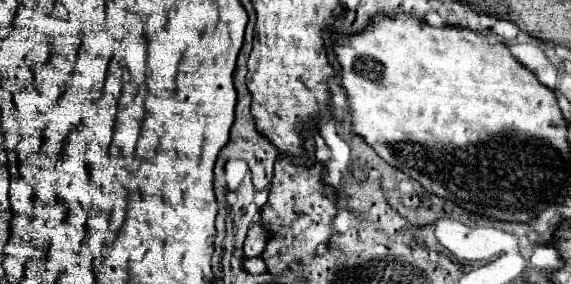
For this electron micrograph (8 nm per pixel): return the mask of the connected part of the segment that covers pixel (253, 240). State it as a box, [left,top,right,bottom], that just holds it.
[244,222,272,258]

